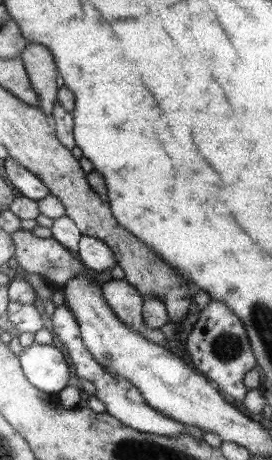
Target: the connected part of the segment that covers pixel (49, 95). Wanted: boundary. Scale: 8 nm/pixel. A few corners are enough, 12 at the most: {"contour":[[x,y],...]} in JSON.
{"contour":[[29,43],[21,55],[39,109],[52,115],[58,69],[52,53]]}

